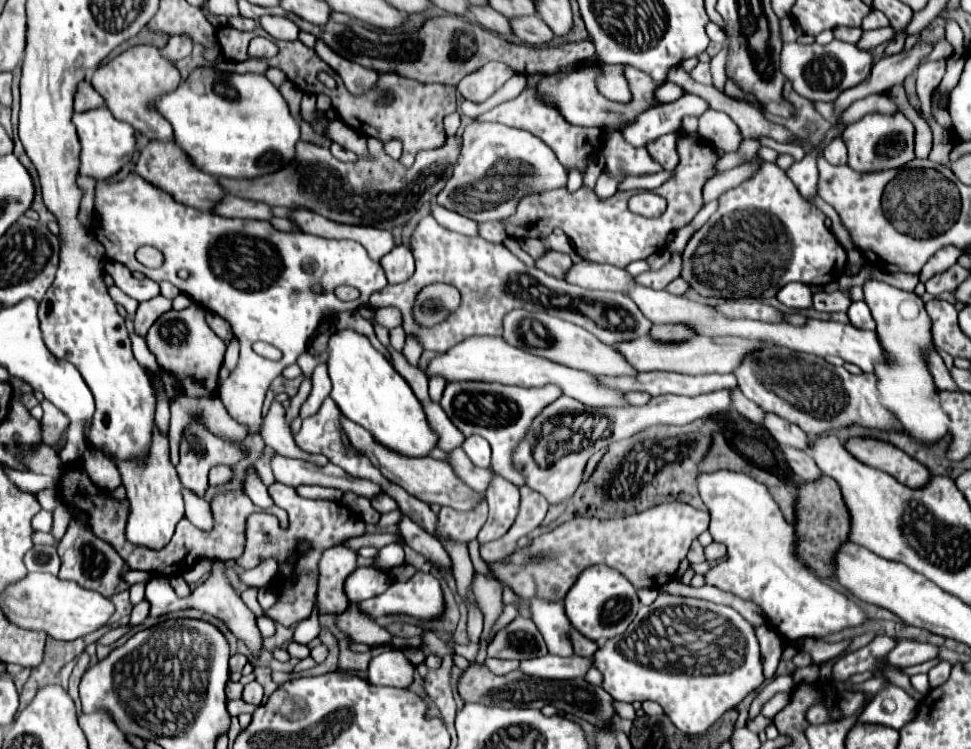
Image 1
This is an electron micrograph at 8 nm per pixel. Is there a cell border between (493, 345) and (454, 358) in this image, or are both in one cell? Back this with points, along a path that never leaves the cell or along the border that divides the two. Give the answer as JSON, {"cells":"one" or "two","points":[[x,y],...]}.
{"cells":"one","points":[[472,355]]}

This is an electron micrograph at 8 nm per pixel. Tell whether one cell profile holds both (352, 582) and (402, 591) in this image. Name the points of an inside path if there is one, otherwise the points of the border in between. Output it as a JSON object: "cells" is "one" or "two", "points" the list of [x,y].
{"cells":"two","points":[[359,603],[365,602],[370,598],[375,598],[376,596],[383,594],[390,587],[392,580]]}

